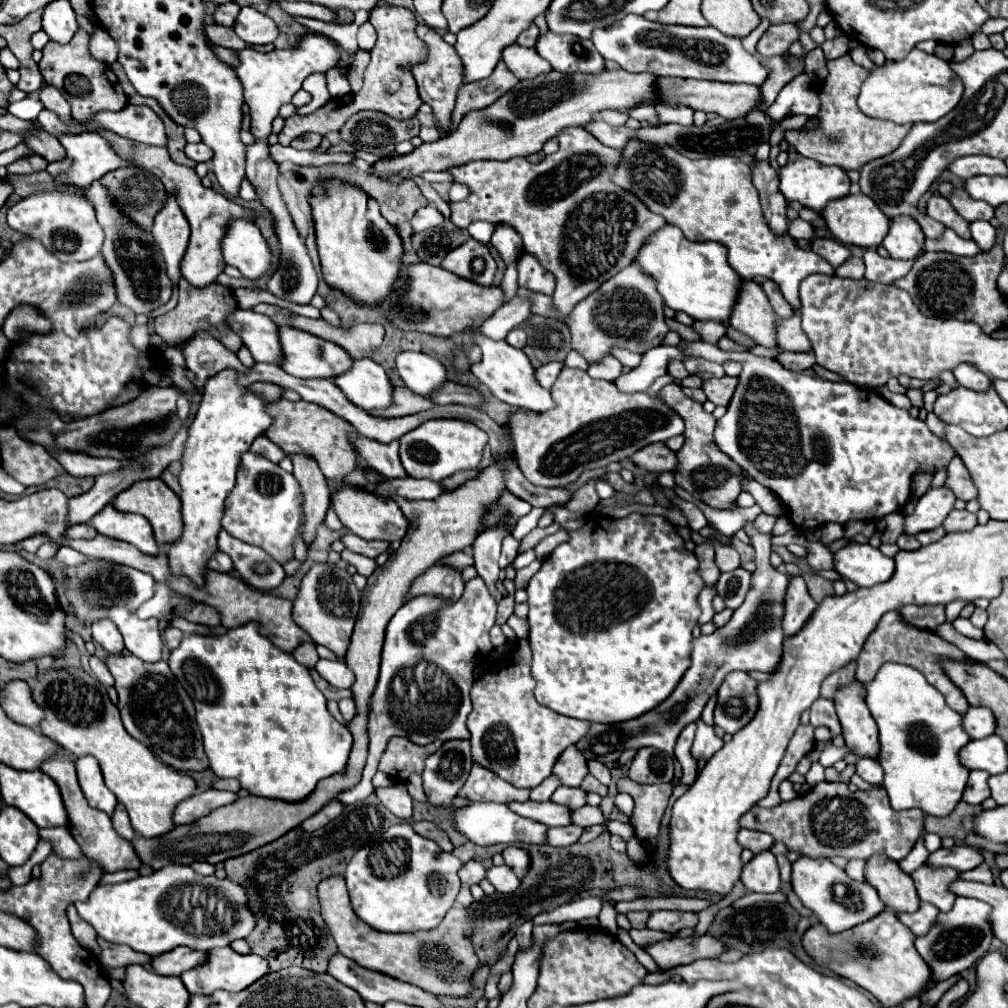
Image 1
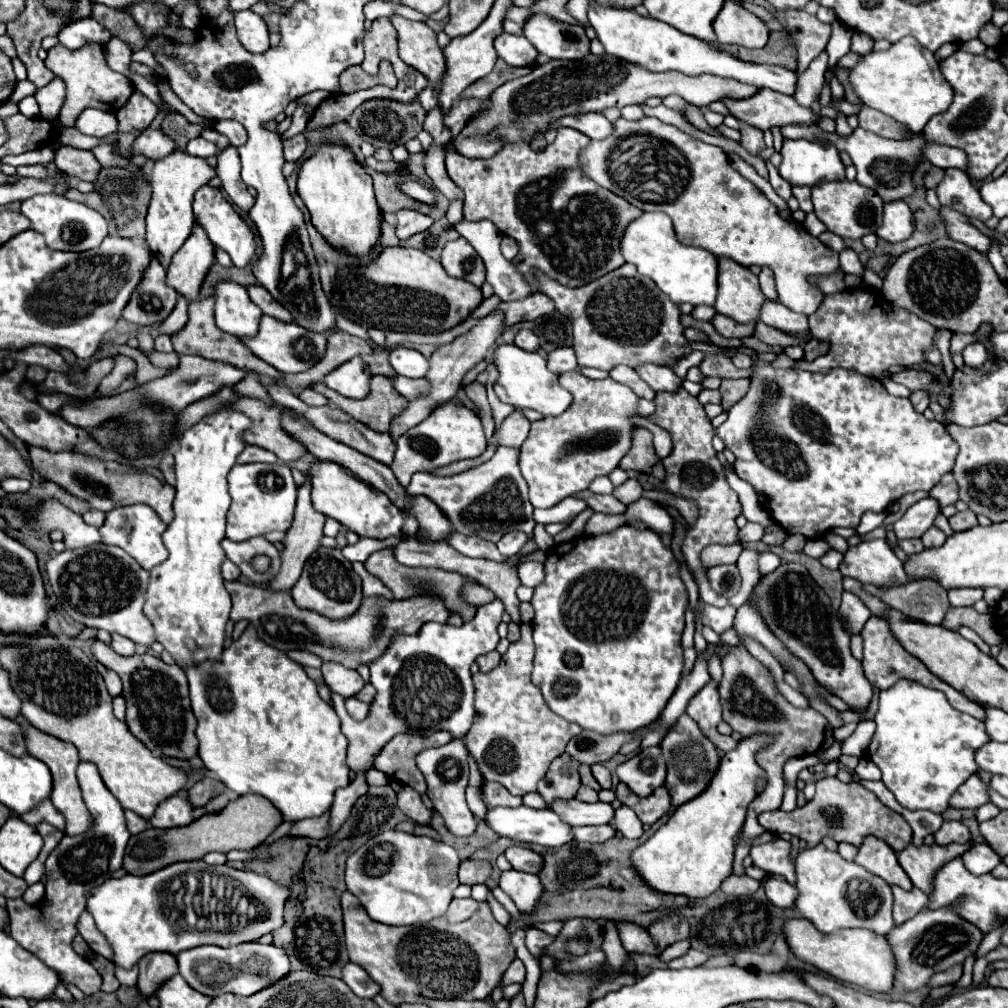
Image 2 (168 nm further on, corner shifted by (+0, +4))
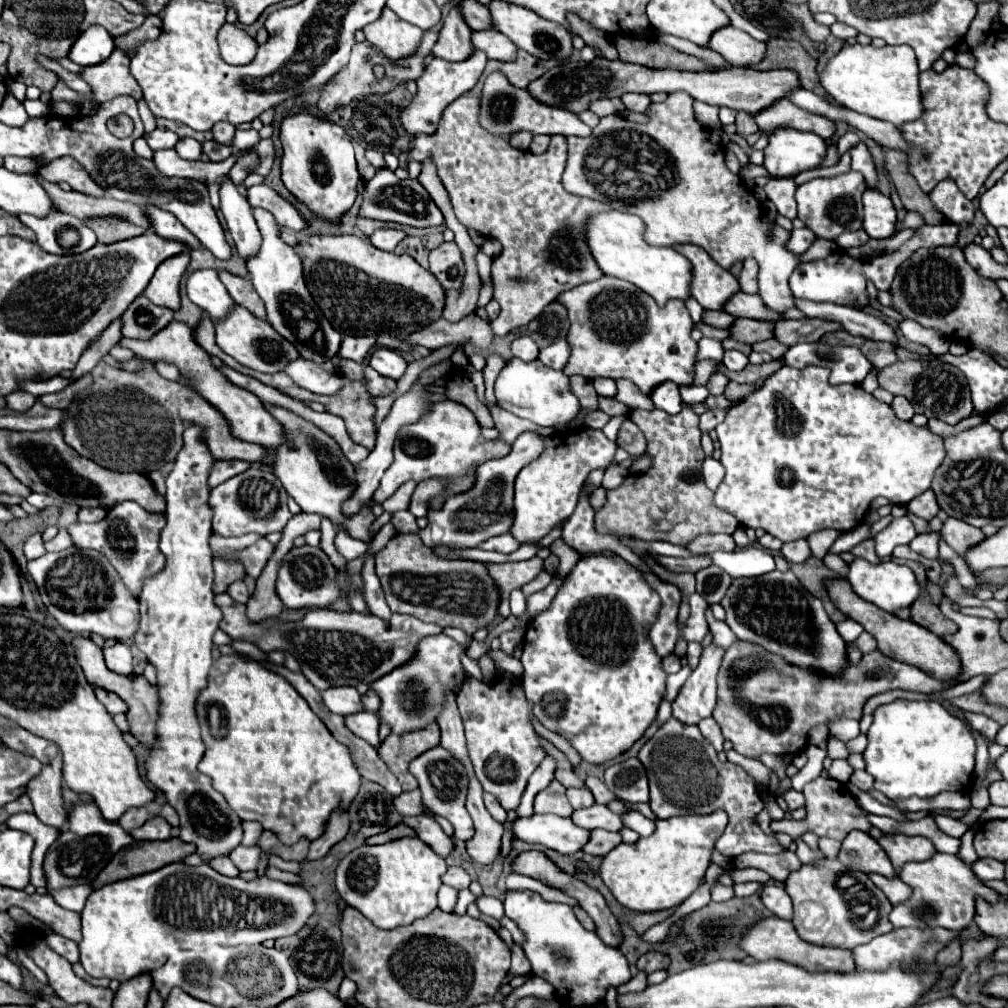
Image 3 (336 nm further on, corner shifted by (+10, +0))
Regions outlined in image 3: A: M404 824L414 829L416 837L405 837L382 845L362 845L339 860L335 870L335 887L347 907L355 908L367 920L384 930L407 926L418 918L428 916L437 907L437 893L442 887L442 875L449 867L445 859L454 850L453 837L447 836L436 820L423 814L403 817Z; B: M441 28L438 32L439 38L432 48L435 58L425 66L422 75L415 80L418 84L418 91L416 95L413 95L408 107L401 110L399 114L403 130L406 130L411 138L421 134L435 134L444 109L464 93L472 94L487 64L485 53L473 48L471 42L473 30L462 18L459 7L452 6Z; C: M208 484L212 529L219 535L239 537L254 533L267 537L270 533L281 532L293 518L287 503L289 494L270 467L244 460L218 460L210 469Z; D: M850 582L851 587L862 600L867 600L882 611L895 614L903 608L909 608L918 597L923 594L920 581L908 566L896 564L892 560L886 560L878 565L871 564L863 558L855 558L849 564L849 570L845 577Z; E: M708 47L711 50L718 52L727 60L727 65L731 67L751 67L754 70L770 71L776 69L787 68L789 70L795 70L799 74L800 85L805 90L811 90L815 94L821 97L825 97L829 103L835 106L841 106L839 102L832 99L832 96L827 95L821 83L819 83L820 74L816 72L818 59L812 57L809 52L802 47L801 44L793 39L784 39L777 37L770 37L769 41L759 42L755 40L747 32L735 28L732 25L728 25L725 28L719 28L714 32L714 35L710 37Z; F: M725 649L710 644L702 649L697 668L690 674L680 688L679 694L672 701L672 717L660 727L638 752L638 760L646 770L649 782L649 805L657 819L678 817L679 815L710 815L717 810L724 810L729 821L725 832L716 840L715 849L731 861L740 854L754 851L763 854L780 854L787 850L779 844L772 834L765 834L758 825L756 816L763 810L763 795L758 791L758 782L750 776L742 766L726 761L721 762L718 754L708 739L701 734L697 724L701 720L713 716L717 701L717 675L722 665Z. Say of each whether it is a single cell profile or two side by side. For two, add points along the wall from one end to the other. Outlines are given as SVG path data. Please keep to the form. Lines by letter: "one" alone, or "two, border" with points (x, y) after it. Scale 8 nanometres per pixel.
A: two, border (416, 837), (419, 837), (444, 859)
B: two, border (474, 49), (462, 61), (449, 61), (440, 57), (435, 58)
C: two, border (252, 464), (218, 484), (211, 491)
D: one
E: two, border (767, 43), (763, 58), (751, 67)
F: two, border (672, 717), (684, 723), (696, 725)

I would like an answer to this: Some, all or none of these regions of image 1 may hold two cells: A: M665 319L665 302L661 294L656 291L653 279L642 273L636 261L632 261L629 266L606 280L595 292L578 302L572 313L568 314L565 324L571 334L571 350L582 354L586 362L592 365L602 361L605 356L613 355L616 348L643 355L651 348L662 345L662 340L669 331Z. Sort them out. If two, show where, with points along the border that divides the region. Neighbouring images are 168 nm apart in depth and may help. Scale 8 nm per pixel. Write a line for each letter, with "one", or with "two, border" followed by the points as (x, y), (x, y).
A: one

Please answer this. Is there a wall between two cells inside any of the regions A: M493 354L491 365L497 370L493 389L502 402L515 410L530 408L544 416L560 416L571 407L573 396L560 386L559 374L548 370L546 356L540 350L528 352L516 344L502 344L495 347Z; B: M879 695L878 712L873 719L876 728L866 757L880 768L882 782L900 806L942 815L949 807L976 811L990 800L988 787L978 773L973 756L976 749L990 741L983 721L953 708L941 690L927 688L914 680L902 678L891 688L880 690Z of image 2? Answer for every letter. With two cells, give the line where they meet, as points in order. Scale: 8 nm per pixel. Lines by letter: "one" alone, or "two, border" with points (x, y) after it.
A: one
B: two, border (977, 771), (951, 795), (948, 800), (949, 806)

